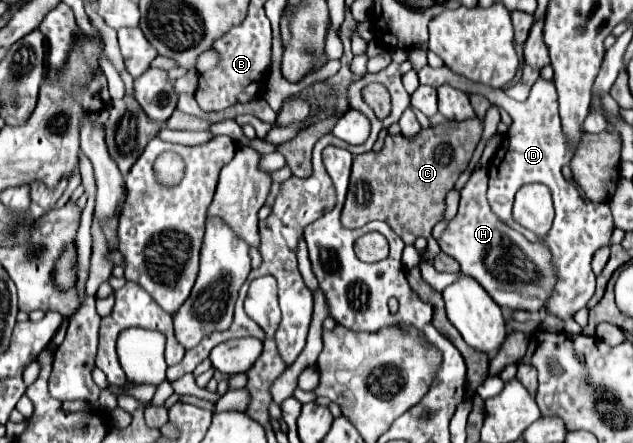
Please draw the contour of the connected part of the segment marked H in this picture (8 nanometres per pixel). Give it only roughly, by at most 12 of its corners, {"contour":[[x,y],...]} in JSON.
{"contour":[[486,168],[462,188],[438,240],[496,304],[544,310],[546,246],[486,200]]}

